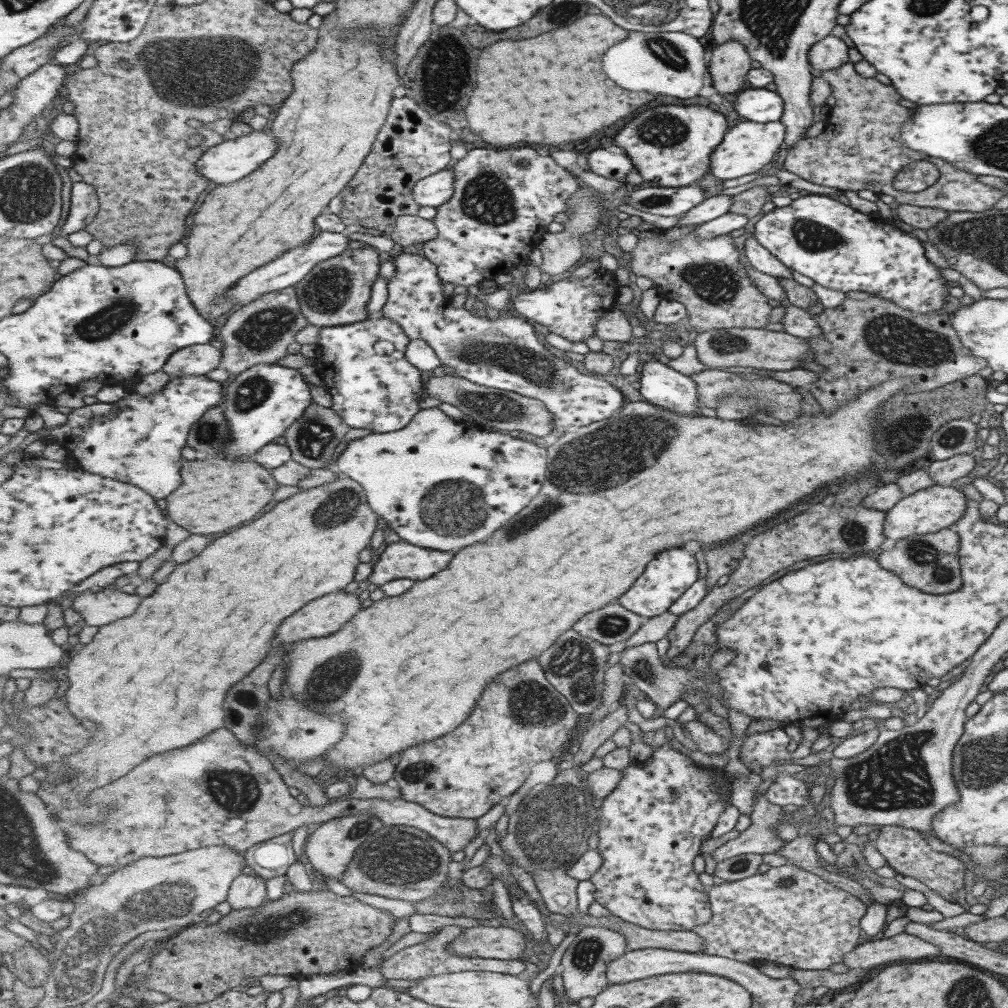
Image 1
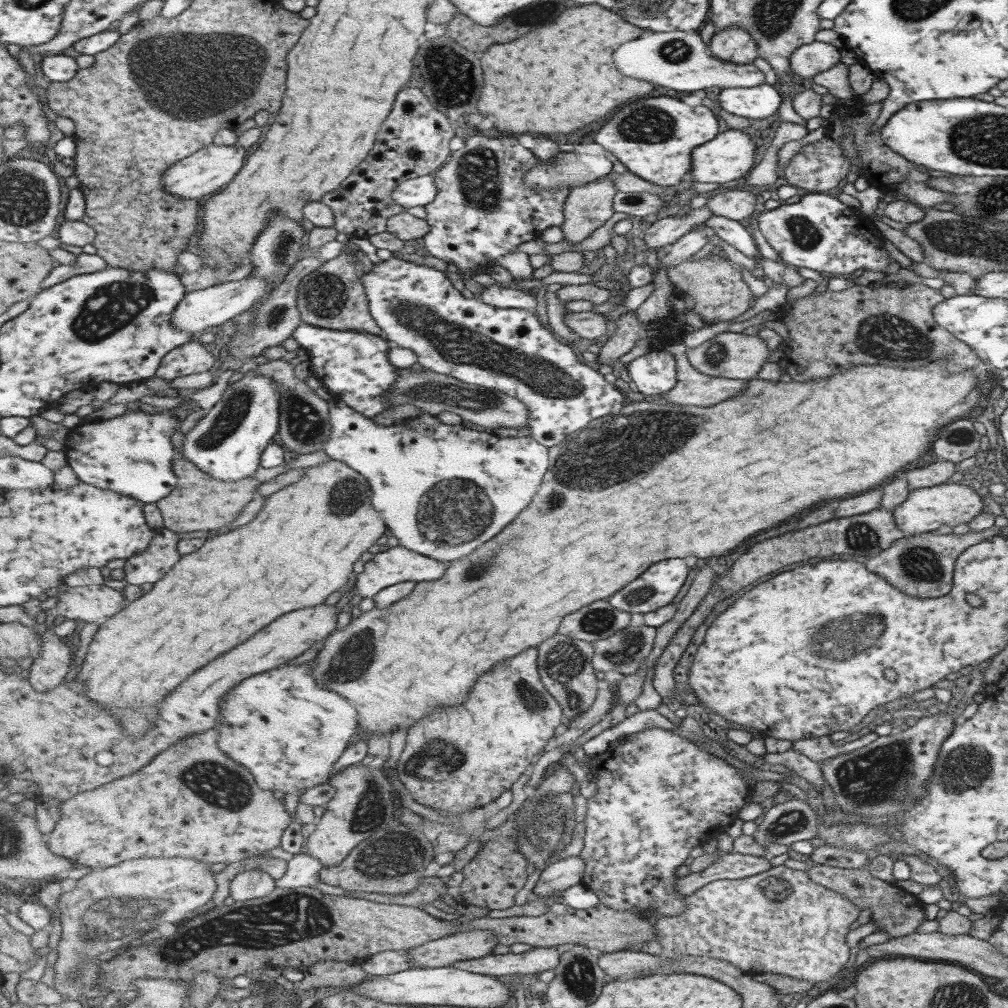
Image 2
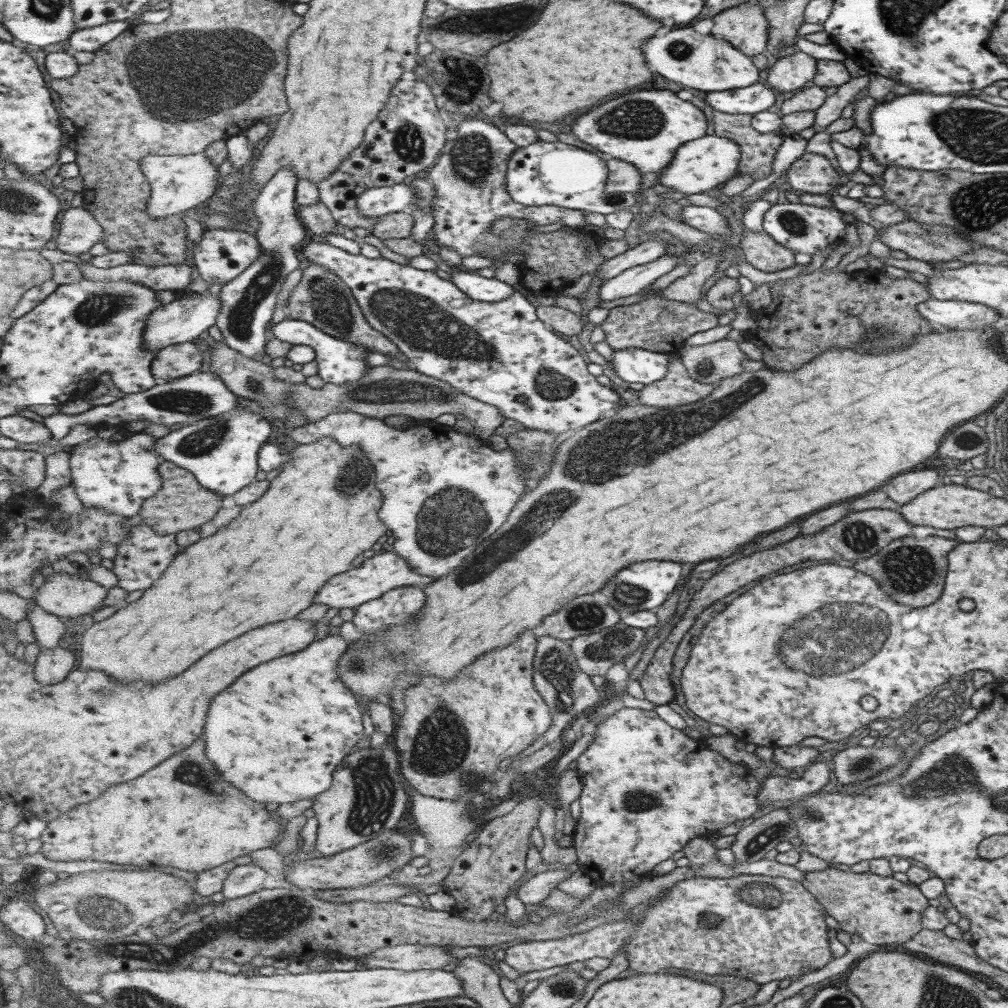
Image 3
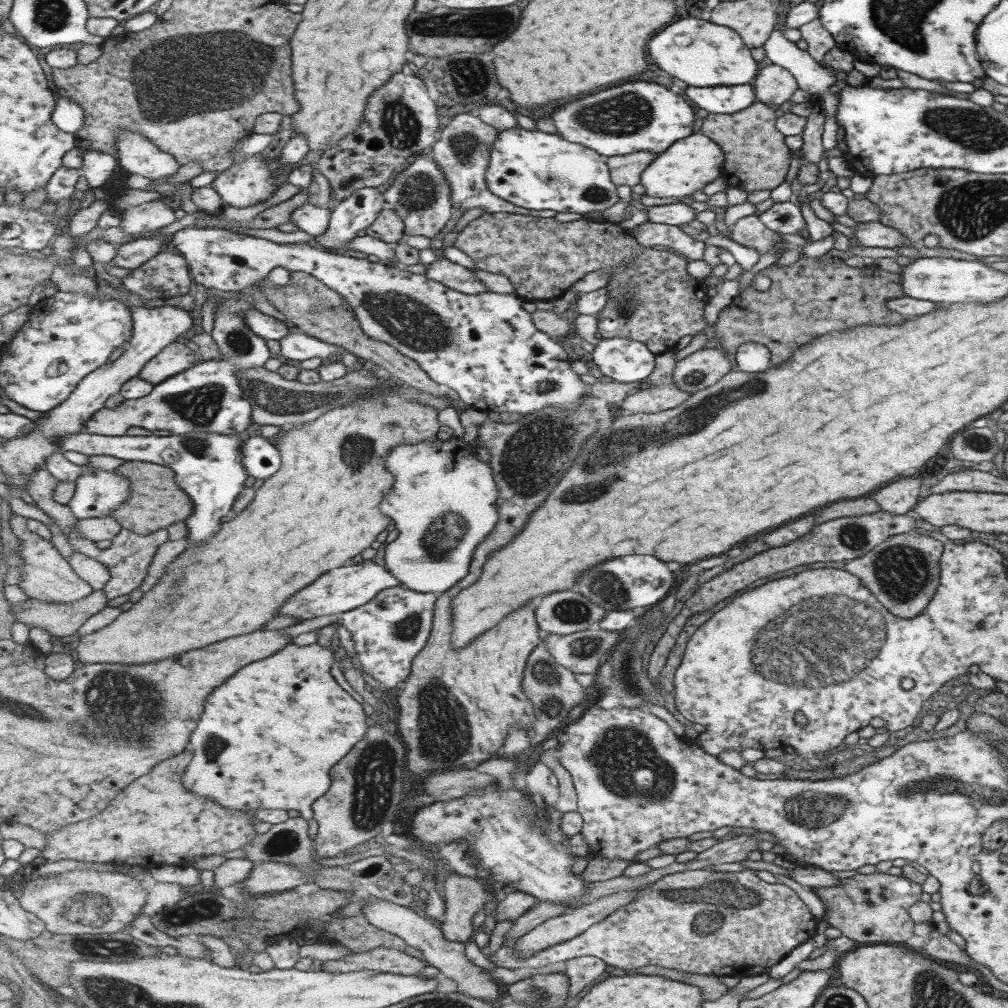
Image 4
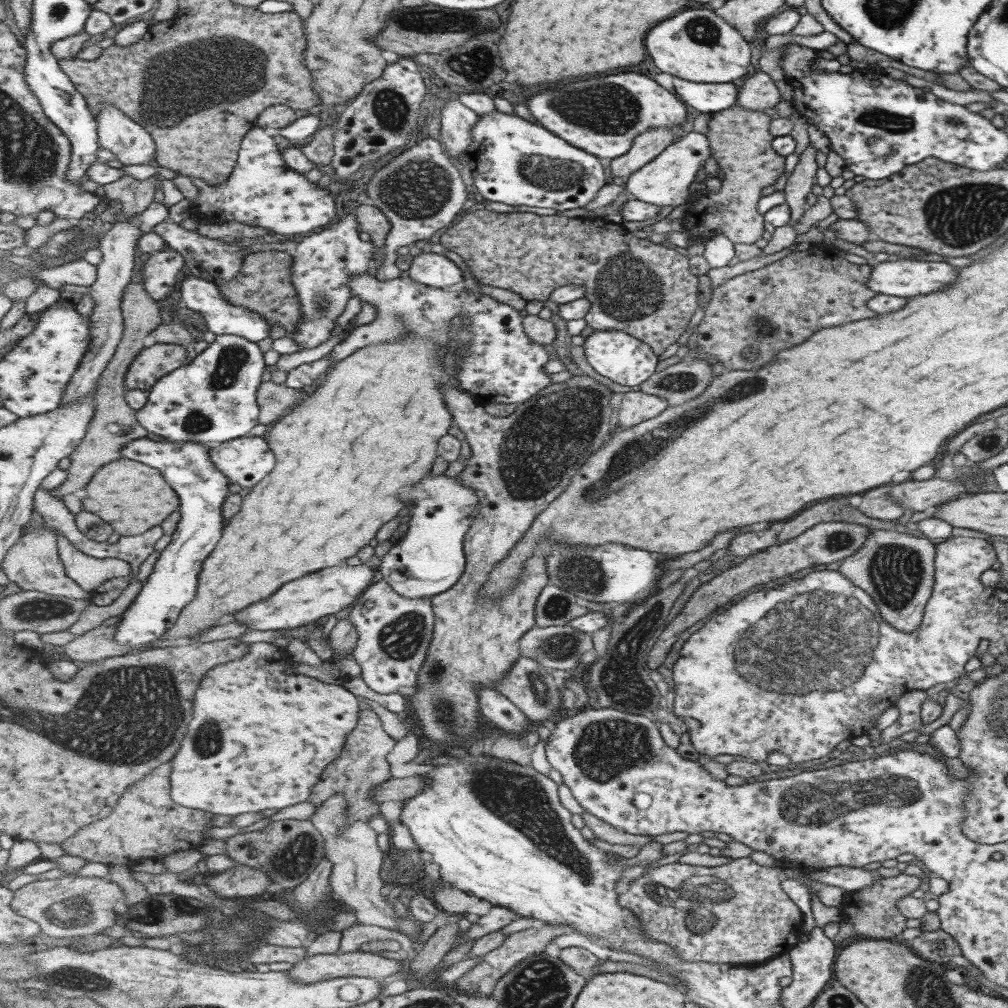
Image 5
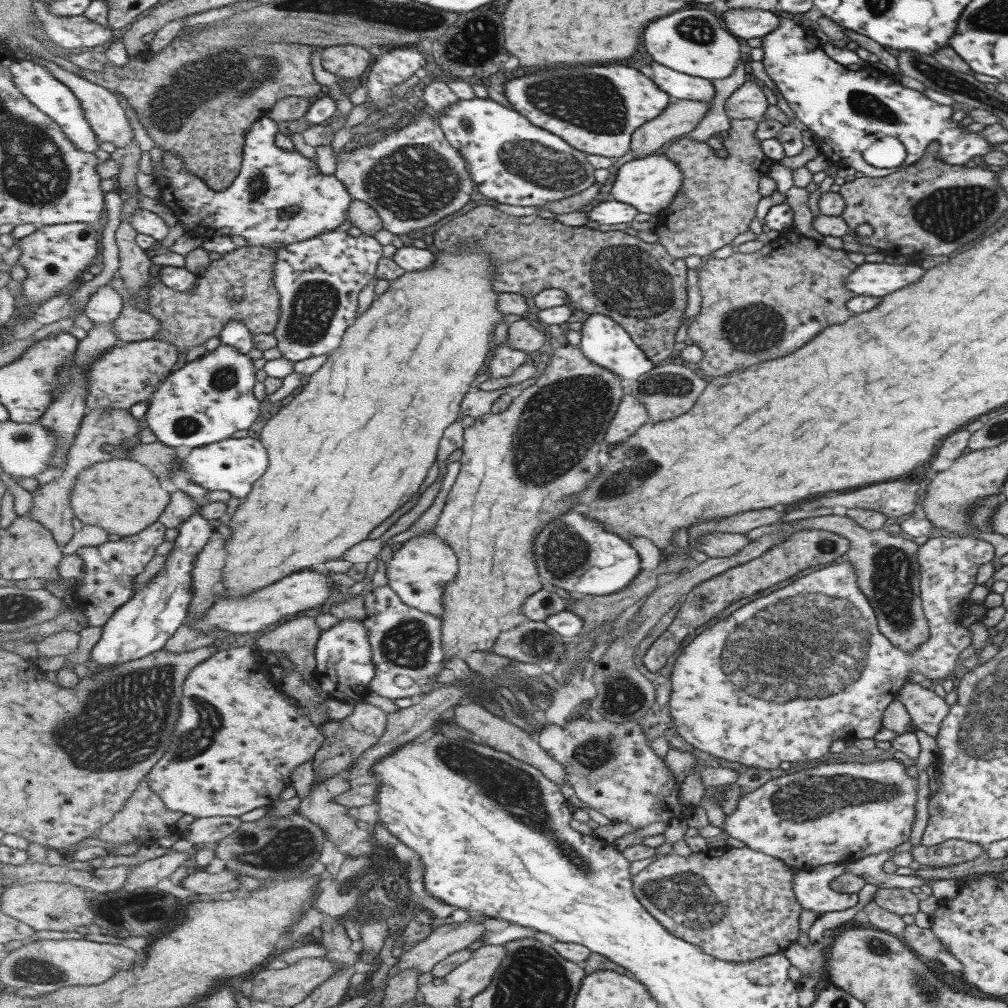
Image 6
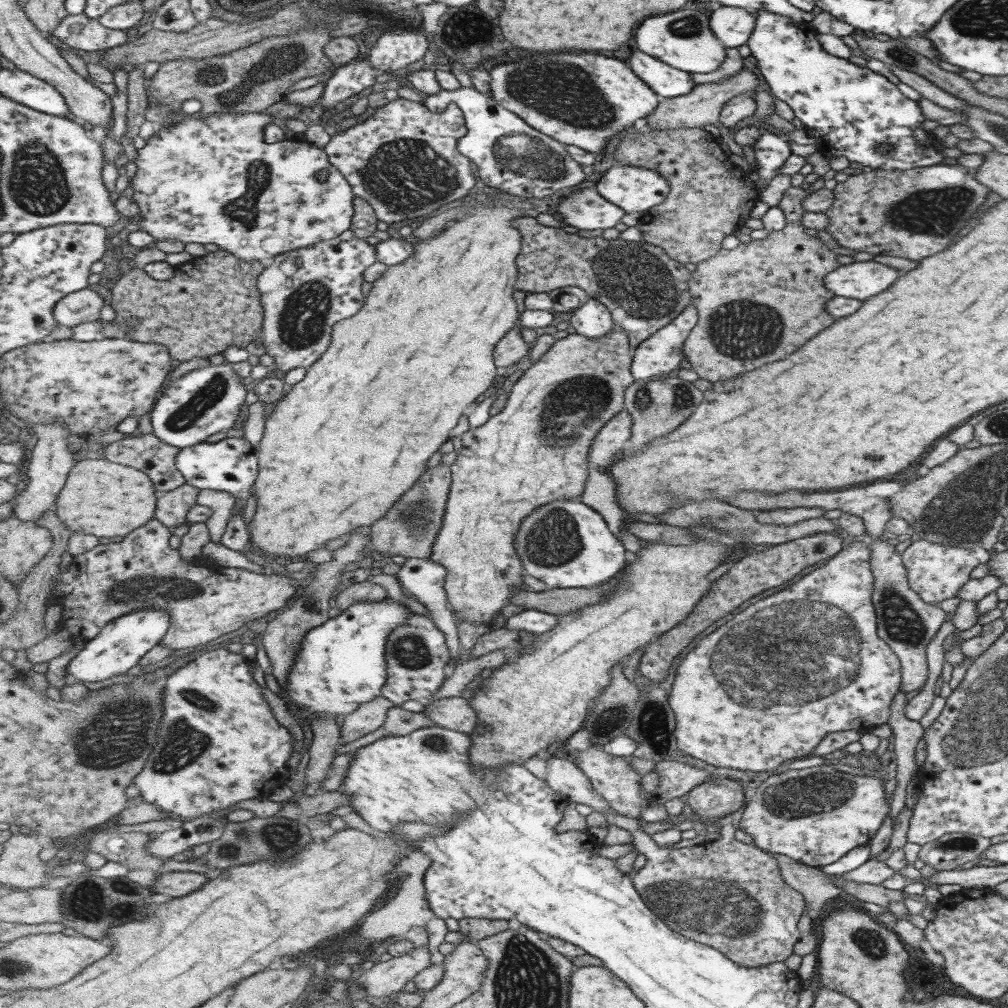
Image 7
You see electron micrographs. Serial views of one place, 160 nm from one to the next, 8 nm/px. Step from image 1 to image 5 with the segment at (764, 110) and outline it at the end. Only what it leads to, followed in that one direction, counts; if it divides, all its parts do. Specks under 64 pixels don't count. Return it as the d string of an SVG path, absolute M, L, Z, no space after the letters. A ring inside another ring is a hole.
M672 75L674 92L687 105L707 113L725 111L738 103L739 89L733 83L698 83Z

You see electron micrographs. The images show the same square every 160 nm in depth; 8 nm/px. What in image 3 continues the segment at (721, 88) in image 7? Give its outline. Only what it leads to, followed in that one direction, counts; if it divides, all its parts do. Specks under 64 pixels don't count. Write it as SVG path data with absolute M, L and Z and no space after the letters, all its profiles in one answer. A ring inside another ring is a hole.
M608 159L610 175L606 183L606 192L609 194L638 194L643 184L643 171L634 164L619 159Z

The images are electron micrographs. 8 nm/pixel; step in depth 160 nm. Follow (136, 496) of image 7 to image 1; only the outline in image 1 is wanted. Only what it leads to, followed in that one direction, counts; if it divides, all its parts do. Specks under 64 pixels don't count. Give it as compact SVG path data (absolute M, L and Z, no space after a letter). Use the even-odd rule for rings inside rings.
M199 456L194 460L182 462L183 488L175 491L166 498L169 504L169 518L173 518L179 526L187 528L193 534L215 534L223 530L231 530L235 526L241 526L247 520L255 520L255 516L261 516L265 506L273 502L273 494L279 487L271 471L255 460L233 461L224 457Z

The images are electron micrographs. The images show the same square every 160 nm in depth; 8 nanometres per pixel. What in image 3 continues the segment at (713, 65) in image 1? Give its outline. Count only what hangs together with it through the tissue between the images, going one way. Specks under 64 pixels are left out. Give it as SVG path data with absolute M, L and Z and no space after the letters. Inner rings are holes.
M754 1L723 9L713 15L710 33L726 40L747 56L765 53L768 22L764 8Z

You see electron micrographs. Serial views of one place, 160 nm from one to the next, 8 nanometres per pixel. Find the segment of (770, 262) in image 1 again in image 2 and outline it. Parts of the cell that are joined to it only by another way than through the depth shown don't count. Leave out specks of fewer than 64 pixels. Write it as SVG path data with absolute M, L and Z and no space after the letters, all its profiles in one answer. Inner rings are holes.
M709 215L708 219L703 221L702 226L712 228L715 235L729 246L739 250L741 254L749 258L761 257L757 252L752 236L745 230L743 222L731 220L724 216Z

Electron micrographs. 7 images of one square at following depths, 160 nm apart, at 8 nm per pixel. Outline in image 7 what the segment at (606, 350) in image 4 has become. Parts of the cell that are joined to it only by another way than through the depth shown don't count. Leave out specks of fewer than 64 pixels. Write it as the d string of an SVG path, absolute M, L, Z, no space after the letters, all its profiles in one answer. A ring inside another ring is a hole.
M591 296L580 309L573 313L569 322L578 335L591 340L609 336L616 327L611 310Z

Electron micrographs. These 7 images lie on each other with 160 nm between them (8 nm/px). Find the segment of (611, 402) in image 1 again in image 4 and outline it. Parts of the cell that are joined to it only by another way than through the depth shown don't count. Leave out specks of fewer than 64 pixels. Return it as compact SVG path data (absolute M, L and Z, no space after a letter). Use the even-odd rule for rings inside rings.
M191 226L180 230L173 235L172 244L188 260L194 282L206 288L216 288L217 290L223 290L225 292L248 290L251 286L260 282L260 280L266 279L267 274L269 274L273 268L277 268L277 266L282 266L289 271L305 271L317 276L319 280L322 280L325 284L330 285L331 288L341 293L352 306L353 312L359 313L359 321L362 324L363 331L365 331L369 338L389 344L391 347L399 350L399 352L402 352L405 356L416 360L421 366L421 369L425 370L425 372L431 376L432 380L435 380L435 382L438 382L440 385L444 385L448 390L456 391L460 400L466 403L468 408L484 411L517 412L521 415L531 416L535 411L547 410L549 407L559 407L567 410L581 407L582 400L586 399L586 396L589 395L590 385L585 384L585 382L579 378L579 374L575 374L575 372L571 370L572 360L566 359L567 354L575 356L575 353L569 352L561 346L561 344L555 342L549 334L535 327L533 314L529 314L529 312L523 310L523 302L525 300L515 292L503 294L487 291L483 294L470 295L464 292L457 292L455 289L449 288L447 285L437 280L431 280L426 274L414 274L405 270L398 270L397 267L390 266L381 261L375 263L367 259L344 256L337 252L327 252L326 250L314 248L313 245L309 246L307 243L303 242L278 244L277 242L271 242L271 240L265 240L265 238L243 235L225 229L212 229L211 227L203 229Z

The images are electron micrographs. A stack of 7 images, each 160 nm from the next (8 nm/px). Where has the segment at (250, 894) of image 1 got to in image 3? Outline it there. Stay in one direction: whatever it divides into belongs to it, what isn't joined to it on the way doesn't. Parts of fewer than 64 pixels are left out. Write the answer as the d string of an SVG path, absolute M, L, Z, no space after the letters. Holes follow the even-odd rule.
M255 864L237 865L225 879L222 894L228 899L238 899L263 890L267 872Z

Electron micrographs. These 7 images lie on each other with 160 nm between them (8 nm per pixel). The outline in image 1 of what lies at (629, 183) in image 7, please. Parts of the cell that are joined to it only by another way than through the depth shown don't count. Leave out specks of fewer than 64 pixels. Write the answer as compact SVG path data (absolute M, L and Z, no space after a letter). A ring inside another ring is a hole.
M777 120L775 122L742 121L727 132L727 140L723 140L723 148L715 152L715 164L711 164L711 176L719 180L729 180L757 172L773 158L776 152L783 153L780 145L784 140L784 124Z

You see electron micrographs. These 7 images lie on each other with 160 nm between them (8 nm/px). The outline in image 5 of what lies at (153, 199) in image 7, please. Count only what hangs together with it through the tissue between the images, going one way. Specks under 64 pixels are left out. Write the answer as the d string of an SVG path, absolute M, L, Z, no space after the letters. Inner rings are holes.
M262 126L252 128L243 139L237 166L229 180L212 186L196 177L199 189L196 199L190 201L190 216L204 216L200 222L239 222L260 226L272 233L295 236L315 232L337 218L337 202L329 188L321 188L303 173L288 166L277 148L273 132Z

